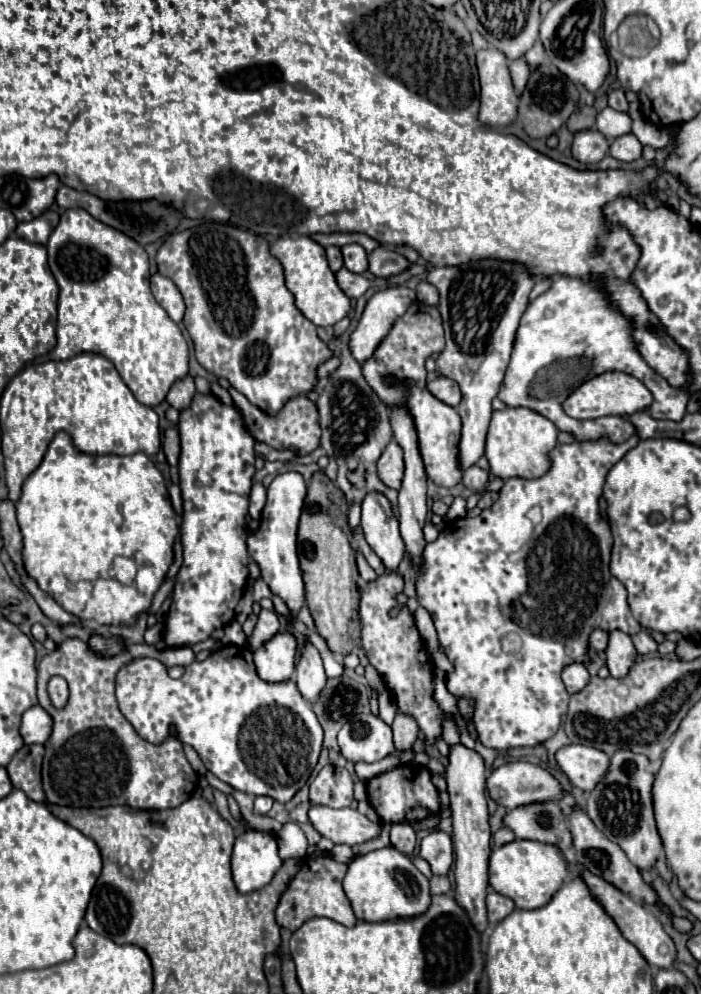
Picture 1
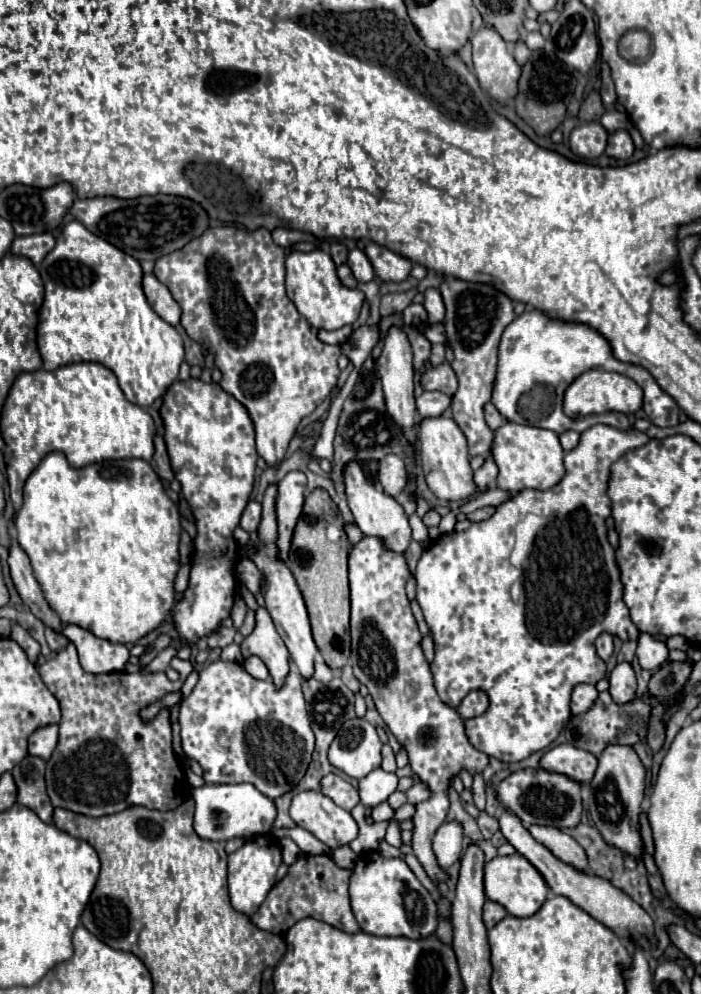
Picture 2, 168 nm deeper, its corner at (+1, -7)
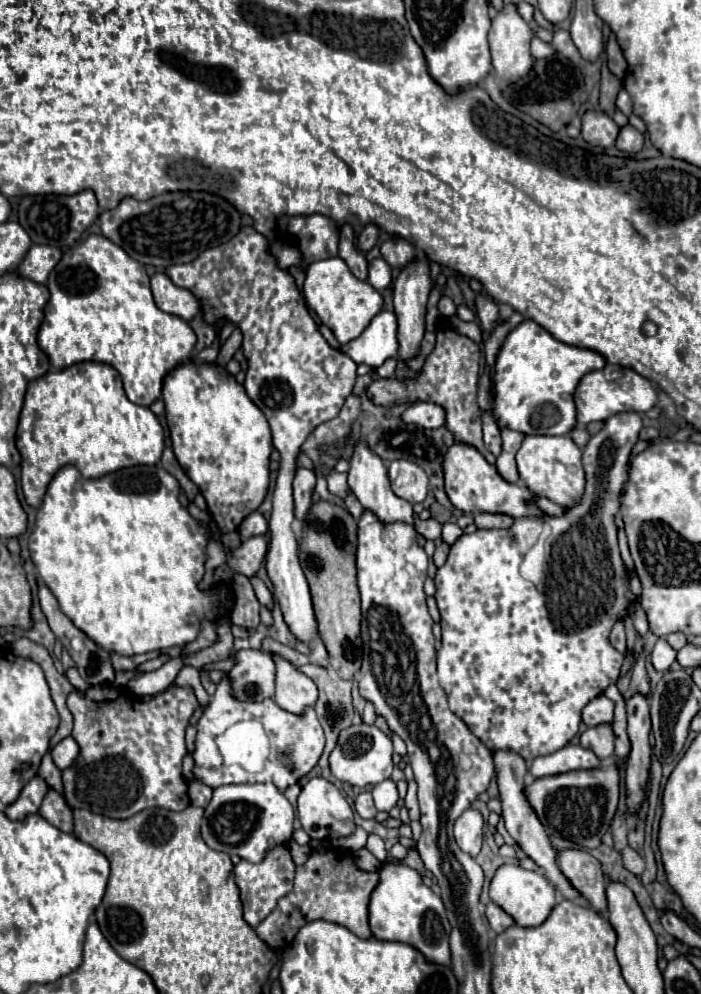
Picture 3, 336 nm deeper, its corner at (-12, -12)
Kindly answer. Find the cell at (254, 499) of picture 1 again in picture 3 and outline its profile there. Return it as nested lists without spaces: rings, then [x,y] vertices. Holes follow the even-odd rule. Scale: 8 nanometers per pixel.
[[[252,512],[238,528],[238,532],[242,534],[242,538],[252,538],[252,536],[260,536],[268,532],[268,522],[260,512]]]

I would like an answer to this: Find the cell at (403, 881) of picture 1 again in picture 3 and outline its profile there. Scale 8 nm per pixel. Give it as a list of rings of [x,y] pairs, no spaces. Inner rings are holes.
[[[384,864],[378,870],[378,874],[380,874],[380,882],[378,882],[378,886],[374,888],[374,892],[370,896],[370,928],[372,928],[372,934],[378,940],[396,940],[396,942],[412,944],[414,948],[424,952],[430,962],[450,964],[450,946],[448,946],[450,922],[446,918],[446,908],[442,904],[442,898],[438,894],[434,894],[422,882],[422,876],[416,870],[412,870],[404,864]]]

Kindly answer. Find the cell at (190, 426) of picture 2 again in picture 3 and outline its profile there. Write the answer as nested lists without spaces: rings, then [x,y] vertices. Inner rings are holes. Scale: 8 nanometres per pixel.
[[[188,362],[174,368],[164,380],[162,400],[166,404],[166,420],[170,428],[172,448],[180,466],[184,468],[186,476],[200,488],[202,496],[206,498],[210,516],[220,532],[236,532],[242,520],[258,510],[268,492],[272,440],[266,416],[260,412],[258,406],[254,406],[254,402],[246,396],[246,390],[234,380],[234,376],[228,376],[224,368],[214,364],[198,366],[194,362]]]

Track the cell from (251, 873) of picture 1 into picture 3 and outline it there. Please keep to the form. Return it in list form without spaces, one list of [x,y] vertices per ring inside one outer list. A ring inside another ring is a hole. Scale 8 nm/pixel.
[[[284,844],[270,848],[266,852],[266,856],[262,858],[262,862],[258,862],[258,864],[252,864],[248,860],[240,860],[236,864],[234,880],[236,880],[238,888],[240,888],[240,898],[242,898],[242,904],[244,904],[244,920],[252,928],[256,928],[262,922],[262,918],[266,918],[266,914],[270,914],[270,910],[274,910],[276,902],[292,890],[294,868],[296,866],[292,862],[290,850]]]

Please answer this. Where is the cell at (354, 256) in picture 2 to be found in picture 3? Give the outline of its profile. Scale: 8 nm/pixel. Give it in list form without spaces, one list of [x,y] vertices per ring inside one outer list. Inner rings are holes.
[[[374,258],[368,266],[368,284],[372,284],[376,290],[388,288],[392,282],[390,266],[386,264],[384,258]]]

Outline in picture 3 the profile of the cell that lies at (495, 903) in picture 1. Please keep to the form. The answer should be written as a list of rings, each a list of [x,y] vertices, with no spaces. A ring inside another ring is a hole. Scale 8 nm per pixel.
[[[494,902],[486,904],[486,918],[488,918],[490,928],[492,928],[496,934],[504,932],[506,928],[510,928],[510,926],[514,924],[514,918],[512,918],[510,914],[506,914],[506,912],[504,912],[500,906],[496,906]]]

